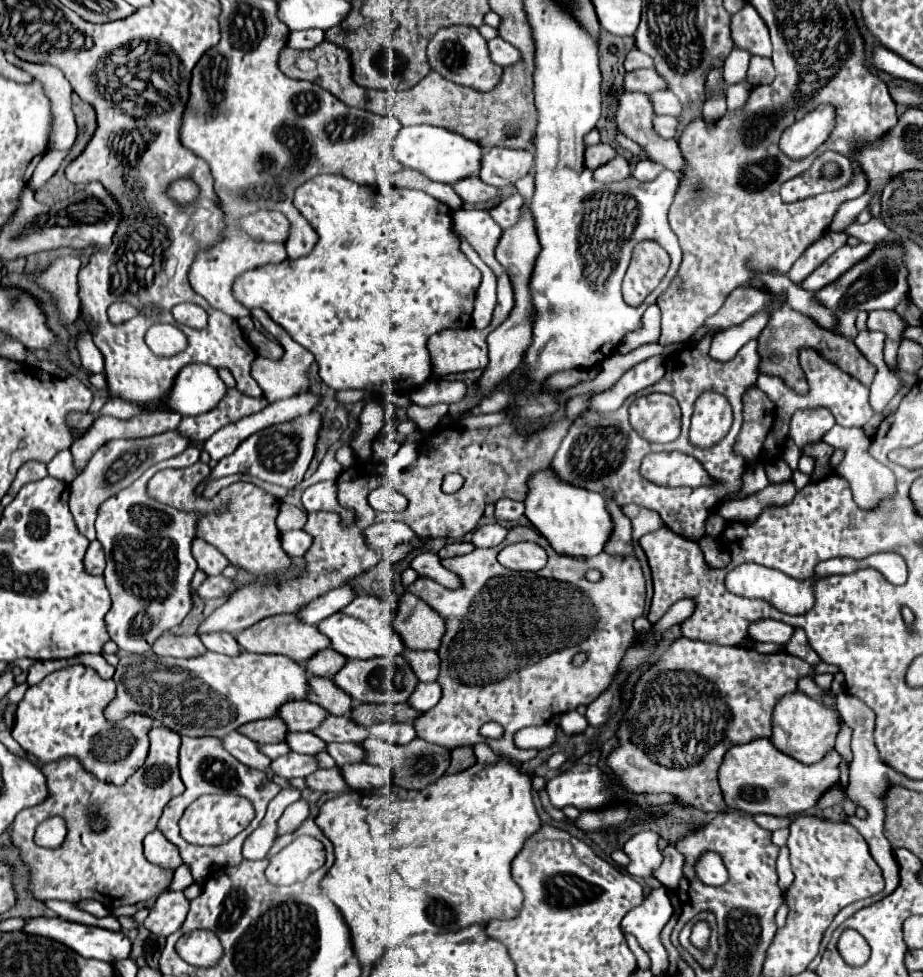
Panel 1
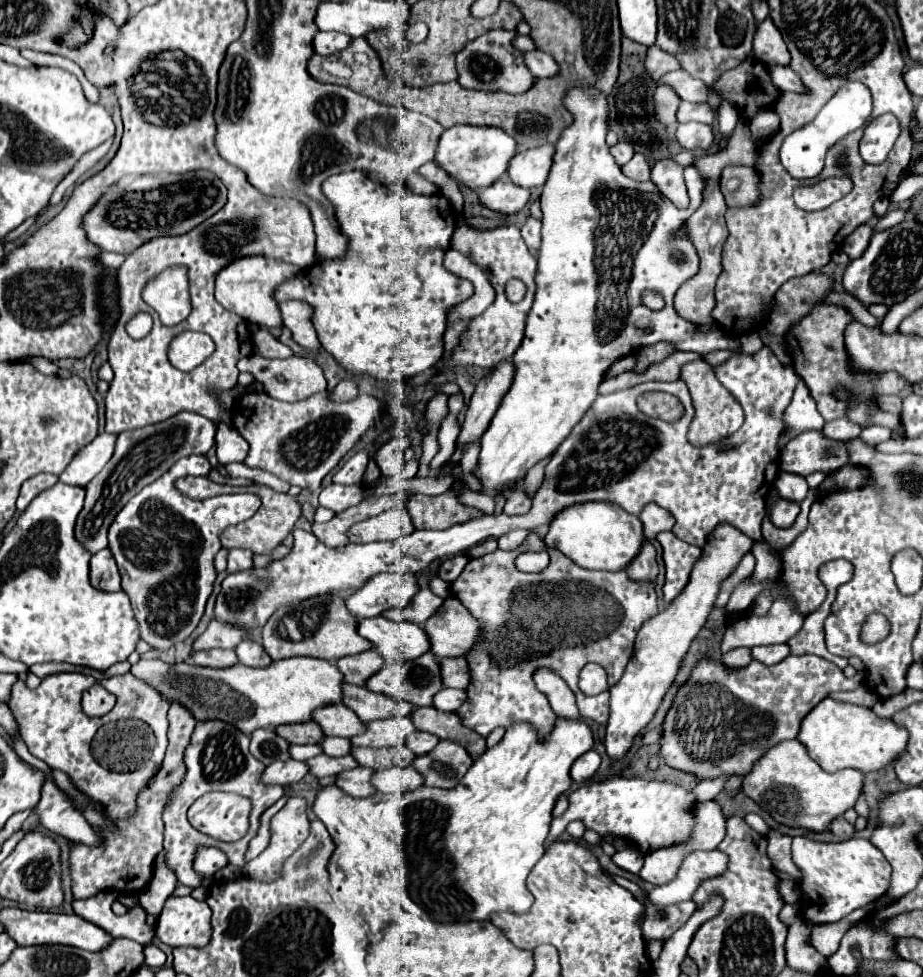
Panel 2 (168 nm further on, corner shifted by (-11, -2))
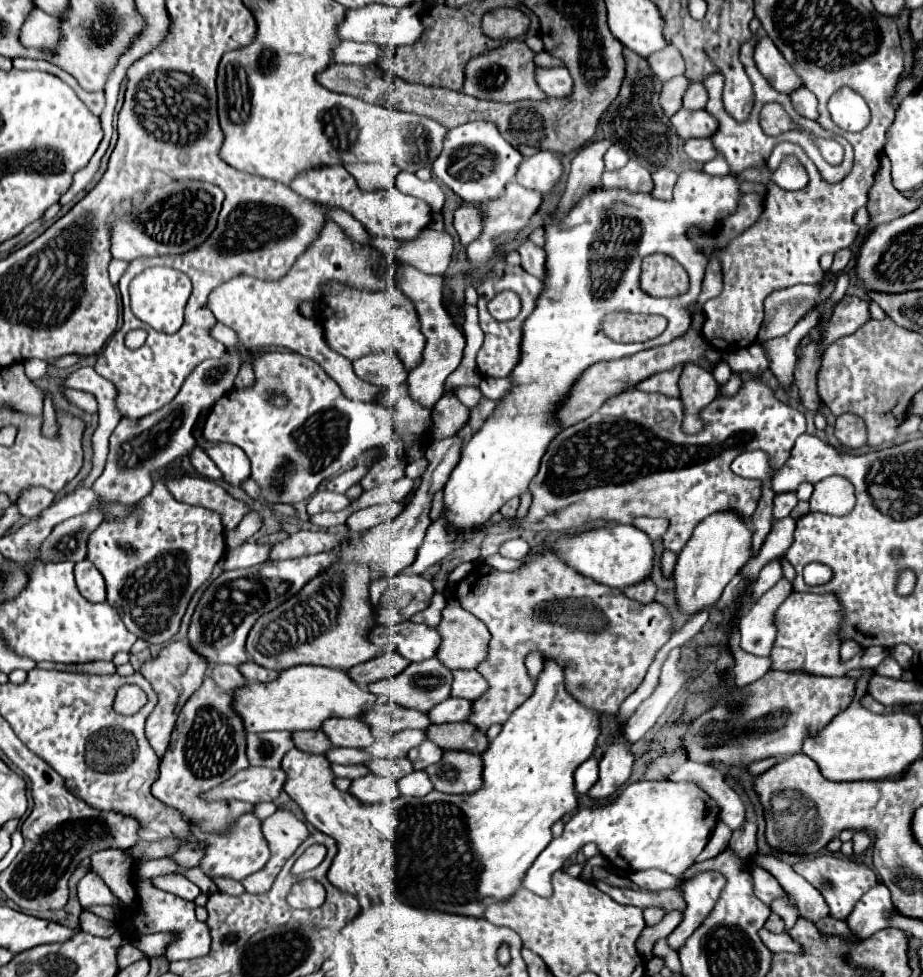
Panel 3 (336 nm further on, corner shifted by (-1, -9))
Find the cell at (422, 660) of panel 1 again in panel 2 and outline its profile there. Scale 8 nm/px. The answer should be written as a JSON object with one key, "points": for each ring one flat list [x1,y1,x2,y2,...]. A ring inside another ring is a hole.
{"points":[[465,656,441,658,439,666,441,666,441,672,443,672,443,686,461,688,461,690,467,688,467,684,469,684,469,668,467,668]]}

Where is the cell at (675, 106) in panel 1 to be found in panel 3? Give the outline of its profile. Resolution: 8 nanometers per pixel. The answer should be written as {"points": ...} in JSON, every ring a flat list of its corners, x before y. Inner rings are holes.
{"points":[[679,109,673,117,671,117,673,127,677,129,677,135,681,139,689,139,689,137,711,137,719,123,713,115,709,115,705,109,701,111,689,111,689,109]]}

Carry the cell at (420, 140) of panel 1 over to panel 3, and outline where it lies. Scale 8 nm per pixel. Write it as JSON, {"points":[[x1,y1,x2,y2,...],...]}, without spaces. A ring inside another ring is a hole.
{"points":[[473,121,447,133,443,151,433,163,433,173,463,201,485,203,489,199,497,199,505,191,505,185,515,177,521,161,523,155,501,137,493,123]]}

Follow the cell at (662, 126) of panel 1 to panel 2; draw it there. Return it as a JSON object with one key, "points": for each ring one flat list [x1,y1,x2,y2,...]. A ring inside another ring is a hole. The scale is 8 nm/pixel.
{"points":[[701,122,679,124,675,136,677,136,677,142,681,144,681,148,685,148,685,150,707,150,713,142,711,126,701,124]]}

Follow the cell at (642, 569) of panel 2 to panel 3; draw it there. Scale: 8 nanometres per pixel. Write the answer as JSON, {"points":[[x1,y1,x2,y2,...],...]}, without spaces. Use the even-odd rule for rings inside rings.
{"points":[[647,579,647,581,639,583,639,585,633,585,633,587,623,589,623,593,625,593,629,599,645,605,645,603,651,603,651,601,653,601,653,597,655,597,655,585,653,585,653,581]]}

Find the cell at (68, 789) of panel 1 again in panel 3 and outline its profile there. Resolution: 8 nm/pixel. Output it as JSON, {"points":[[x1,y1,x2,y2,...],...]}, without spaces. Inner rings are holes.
{"points":[[175,641,175,643,165,645,155,659,149,659,141,665,141,673,147,677,147,681,151,683,151,687,155,689,155,693,159,697,153,713,149,713,147,723,145,723,147,739,159,757,163,757,163,753,167,751,169,735,173,731,177,715,179,715,183,703,189,699,189,695,201,685,201,681,205,677,205,669,207,669,207,661,201,655,197,655,189,647,187,641]]}

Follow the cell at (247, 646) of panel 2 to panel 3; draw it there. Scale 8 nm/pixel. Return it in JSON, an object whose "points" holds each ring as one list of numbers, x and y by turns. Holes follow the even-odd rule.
{"points":[[243,663,243,665,239,665,239,671,243,673,243,677,245,677,249,683,255,683,255,681,267,683,267,681,273,681,273,679,279,677,277,671,269,671,269,669,265,669,265,667,255,665,255,663]]}

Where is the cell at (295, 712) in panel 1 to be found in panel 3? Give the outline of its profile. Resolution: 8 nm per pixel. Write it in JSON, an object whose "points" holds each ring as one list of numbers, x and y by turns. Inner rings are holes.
{"points":[[331,717,323,723,321,729,329,735,329,739,335,747,357,747,357,749,363,747,363,749,367,749,369,745,343,745,343,743,371,743,373,745,377,741,371,733,371,727,361,719]]}

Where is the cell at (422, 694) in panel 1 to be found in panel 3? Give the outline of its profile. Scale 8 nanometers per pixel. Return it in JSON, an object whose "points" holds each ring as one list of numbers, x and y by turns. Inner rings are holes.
{"points":[[449,697,429,711,433,723,461,723,467,721,473,713,473,703,457,697]]}

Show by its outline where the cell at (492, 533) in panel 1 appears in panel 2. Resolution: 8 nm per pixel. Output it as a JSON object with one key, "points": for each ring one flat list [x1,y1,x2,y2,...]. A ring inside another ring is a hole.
{"points":[[513,530,513,532,503,534,503,536,499,536,499,538,497,538,499,548,503,548,503,550,515,550,515,548,519,548,519,546,521,546,521,542,525,540,525,536,527,536,527,534,529,534,527,530]]}

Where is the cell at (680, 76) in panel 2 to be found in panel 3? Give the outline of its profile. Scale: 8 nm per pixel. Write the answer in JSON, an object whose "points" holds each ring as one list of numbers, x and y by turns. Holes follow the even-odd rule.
{"points":[[691,83,691,87,687,89,685,97,683,97,683,107,685,109,705,109,707,105,707,89,703,87,703,83]]}

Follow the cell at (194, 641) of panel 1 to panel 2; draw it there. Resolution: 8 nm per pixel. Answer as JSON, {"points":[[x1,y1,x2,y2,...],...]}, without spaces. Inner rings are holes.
{"points":[[197,650,189,654,189,662,197,666,211,666,211,668,225,668,237,664,237,656,233,650]]}

